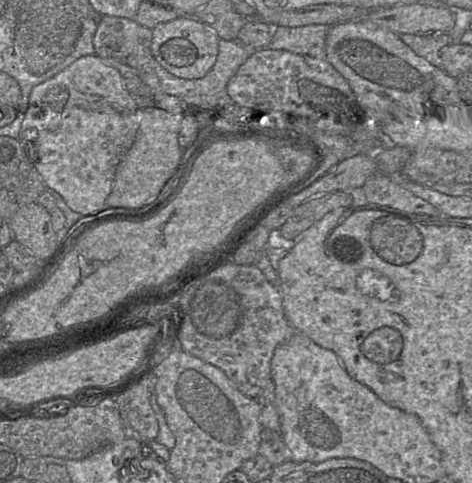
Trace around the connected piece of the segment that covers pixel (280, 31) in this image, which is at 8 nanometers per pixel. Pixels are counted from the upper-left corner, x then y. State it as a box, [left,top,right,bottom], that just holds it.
[267,24,330,60]

